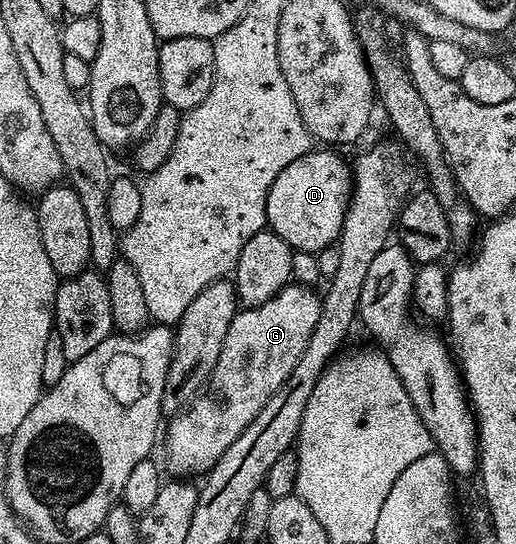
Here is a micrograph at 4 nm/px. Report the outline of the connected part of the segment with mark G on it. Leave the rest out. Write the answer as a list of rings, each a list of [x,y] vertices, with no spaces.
[[[291,282],[282,288],[268,302],[264,302],[255,308],[243,307],[232,318],[232,326],[228,326],[228,334],[224,334],[224,346],[220,350],[220,358],[216,358],[216,366],[214,367],[214,376],[230,376],[230,397],[225,400],[224,397],[218,396],[215,400],[199,399],[193,406],[177,413],[173,417],[174,420],[170,425],[167,423],[164,428],[164,440],[166,436],[166,464],[171,468],[173,475],[178,478],[194,478],[194,475],[205,474],[210,471],[210,467],[217,462],[224,450],[228,450],[228,446],[232,446],[232,442],[236,442],[236,438],[240,438],[240,434],[244,434],[244,430],[252,422],[252,418],[256,418],[256,414],[260,414],[260,410],[268,402],[268,398],[272,398],[272,394],[276,394],[276,390],[280,390],[280,386],[284,386],[284,382],[288,378],[288,374],[292,374],[292,370],[296,370],[296,362],[300,362],[300,354],[304,354],[304,346],[308,346],[308,340],[312,338],[312,332],[316,330],[316,322],[320,322],[320,310],[322,309],[322,301],[319,293],[314,293],[315,289],[310,286],[303,286],[297,282]]]

